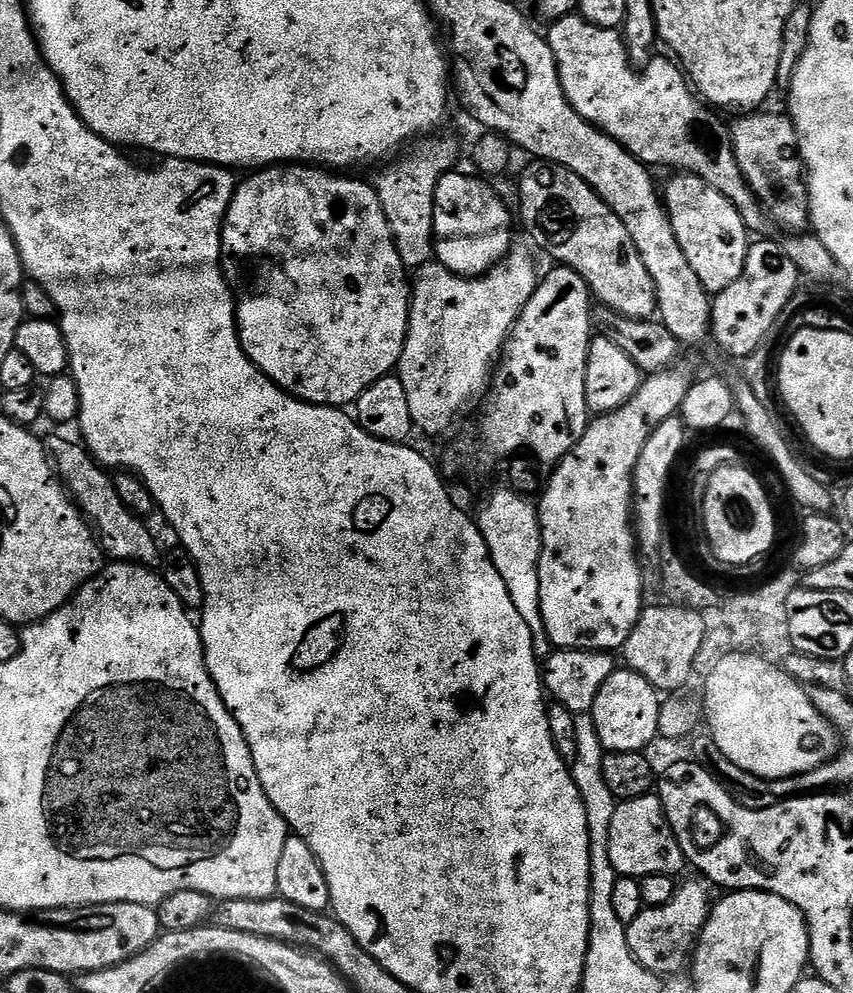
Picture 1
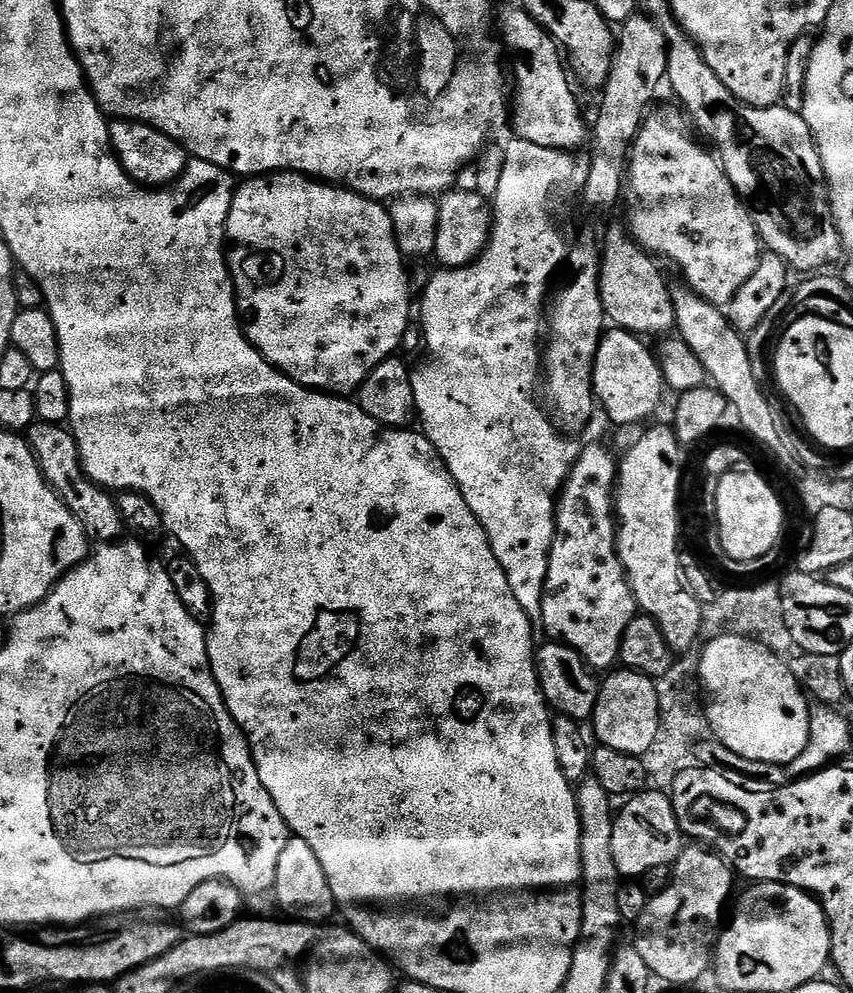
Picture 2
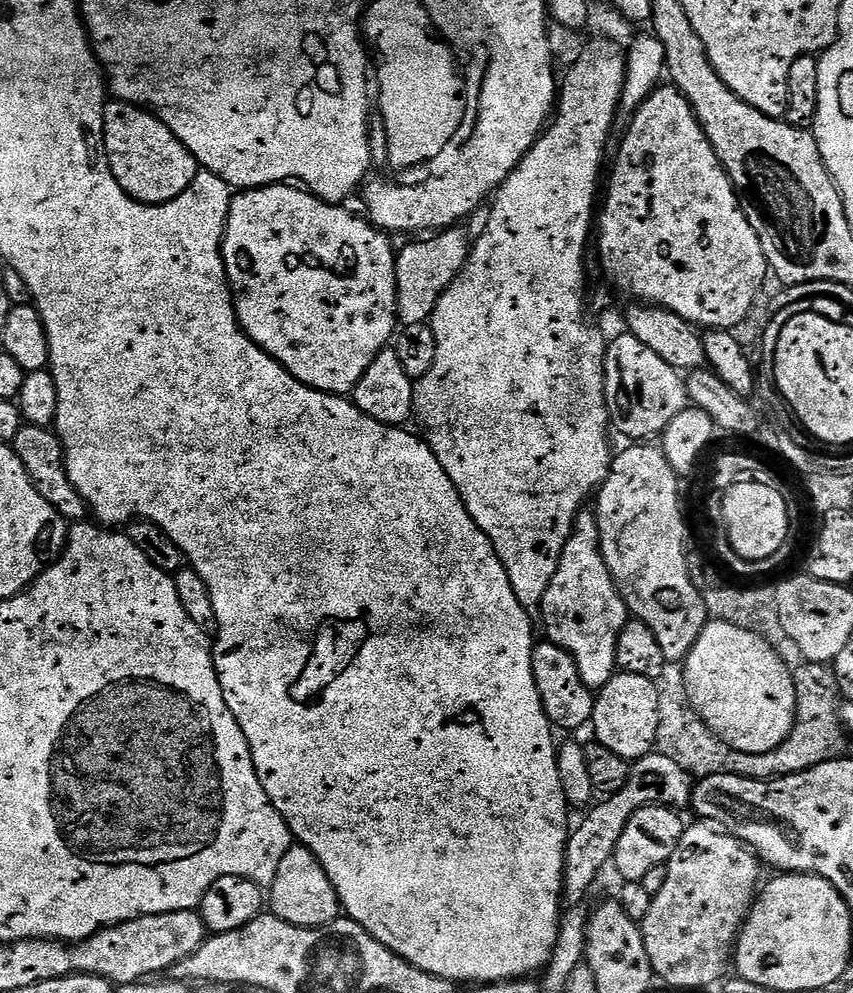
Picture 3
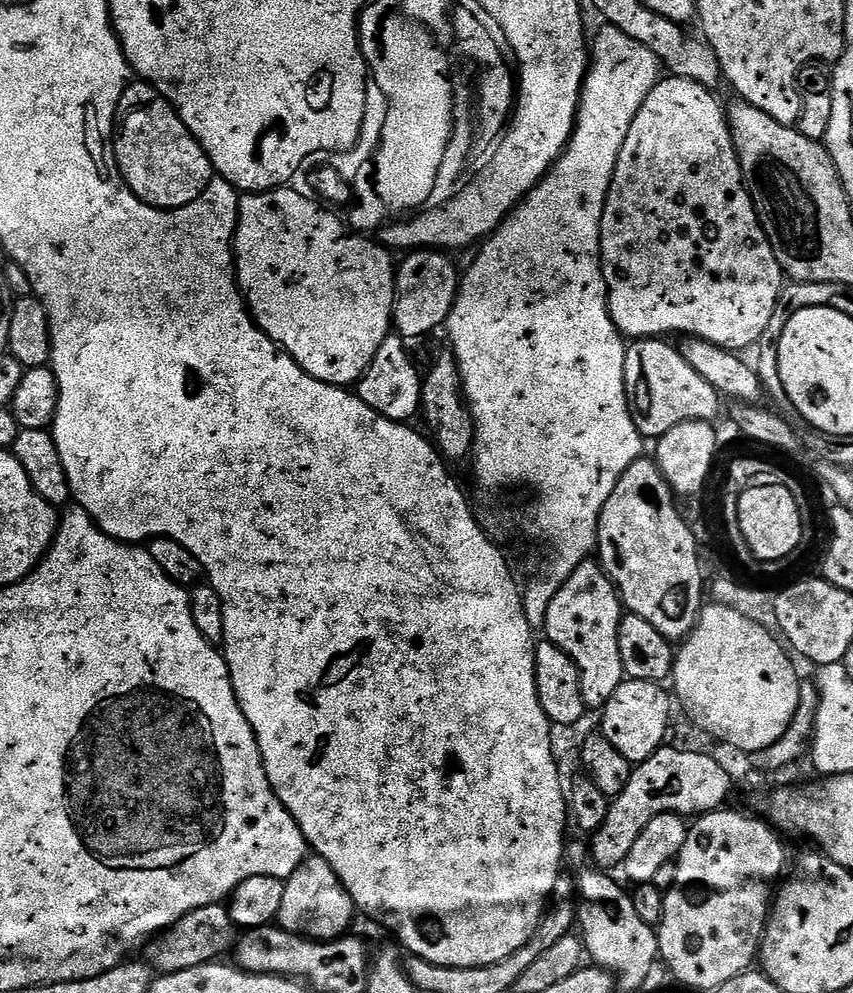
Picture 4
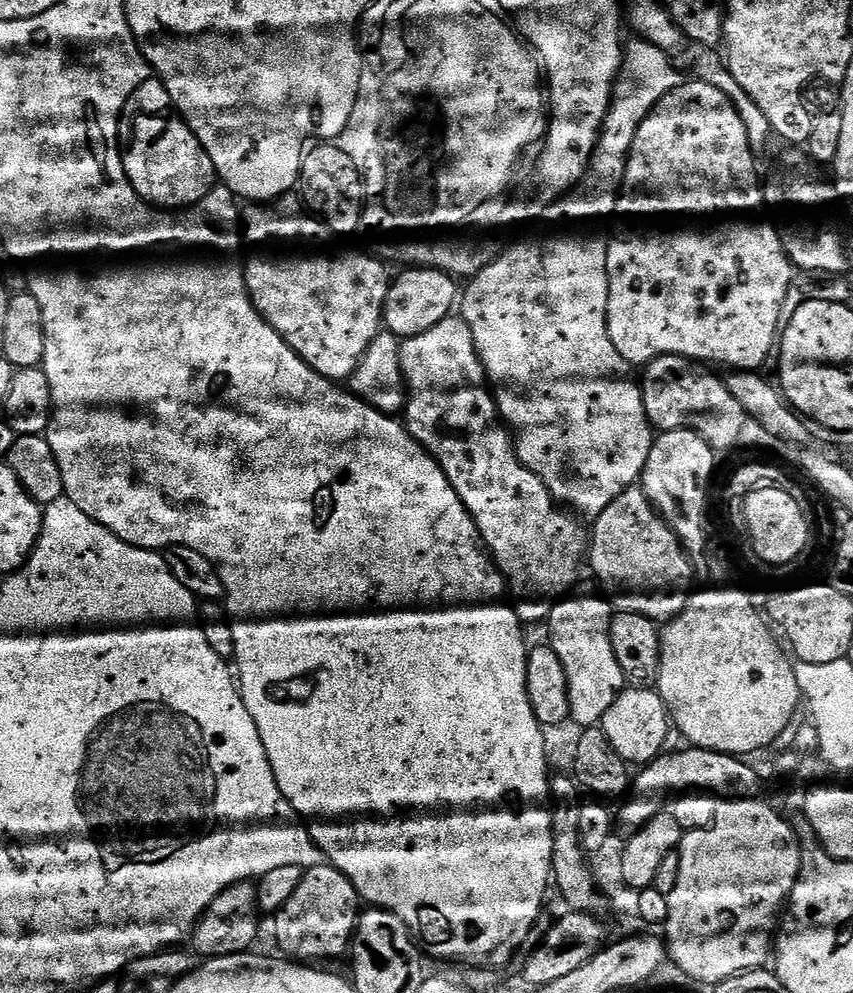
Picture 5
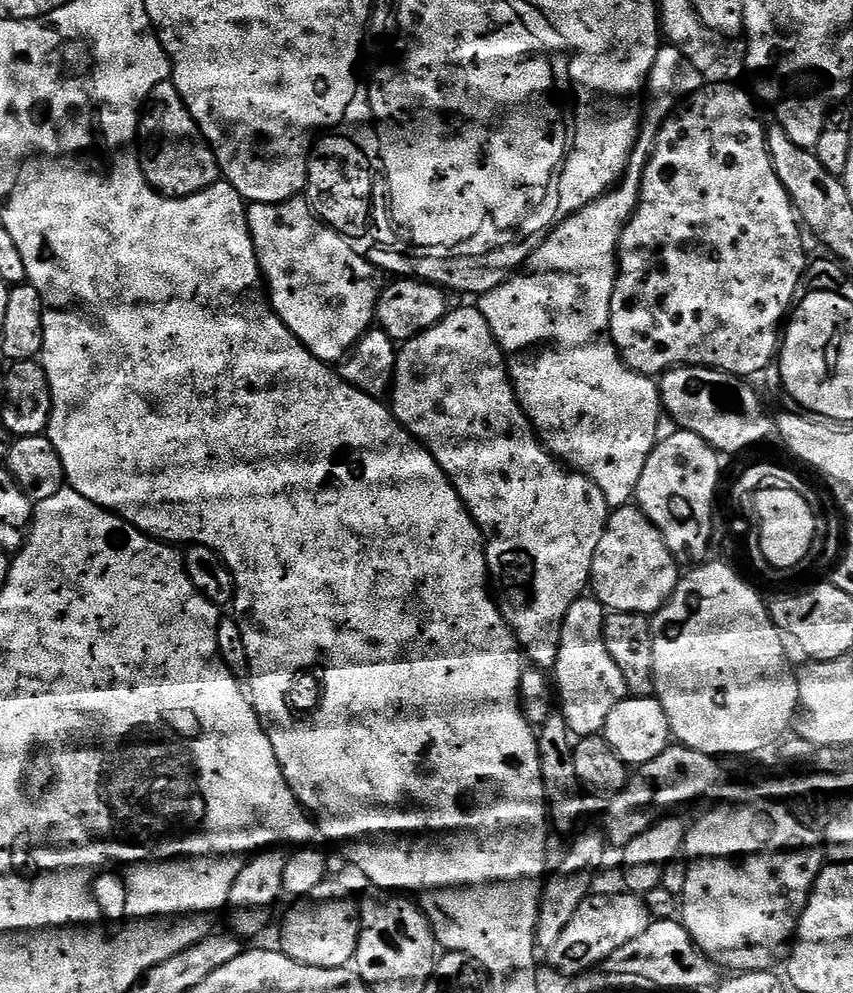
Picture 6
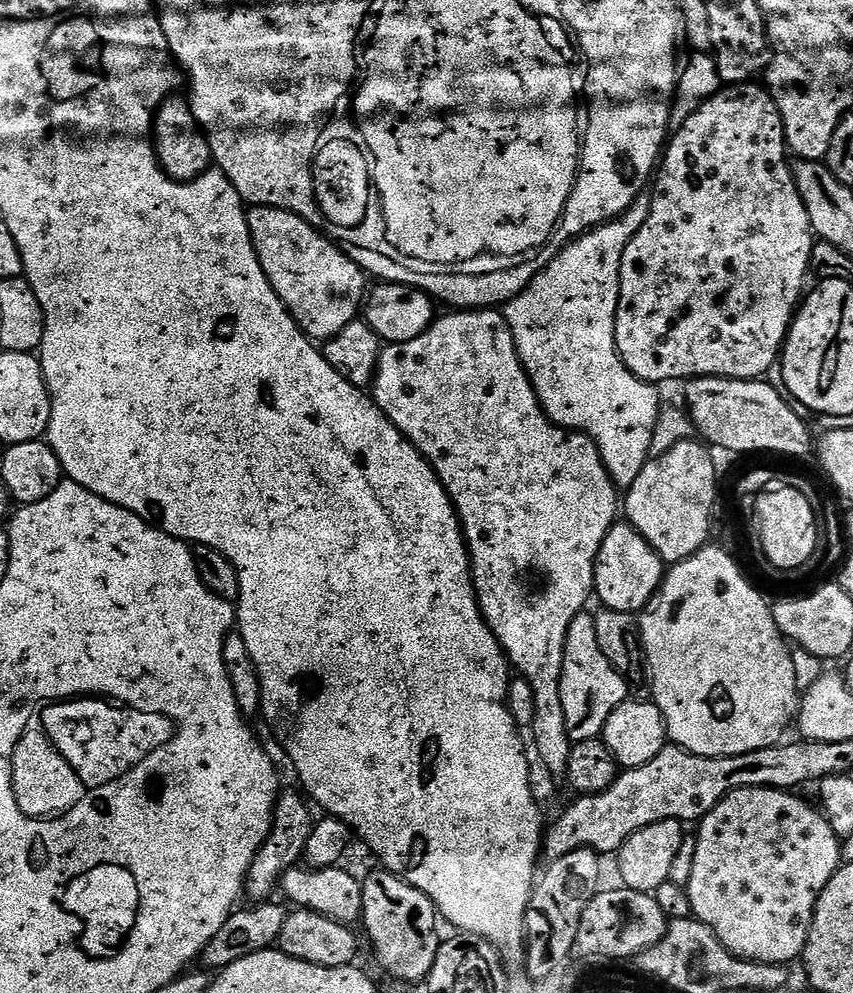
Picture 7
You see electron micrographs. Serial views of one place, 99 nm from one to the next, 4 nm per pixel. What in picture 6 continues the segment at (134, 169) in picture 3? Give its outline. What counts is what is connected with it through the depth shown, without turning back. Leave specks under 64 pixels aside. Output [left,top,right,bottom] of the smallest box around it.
[138,86,222,198]

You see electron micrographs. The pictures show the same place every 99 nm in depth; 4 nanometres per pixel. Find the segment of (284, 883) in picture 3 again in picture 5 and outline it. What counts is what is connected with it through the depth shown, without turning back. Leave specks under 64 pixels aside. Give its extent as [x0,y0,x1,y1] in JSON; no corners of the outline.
[275,862,362,962]

